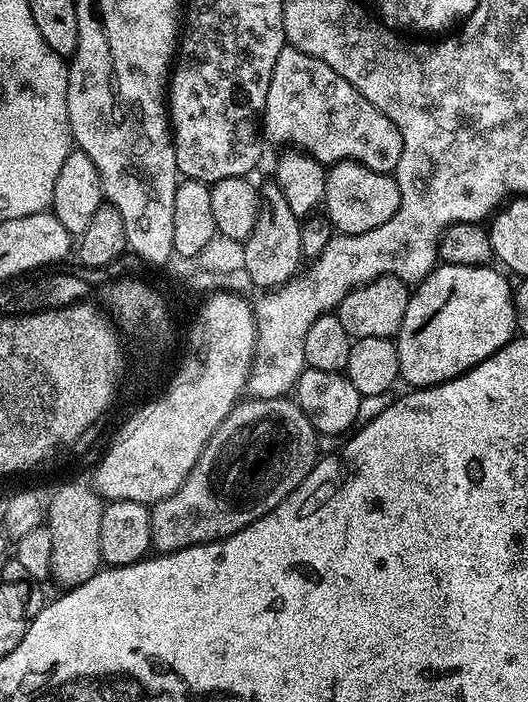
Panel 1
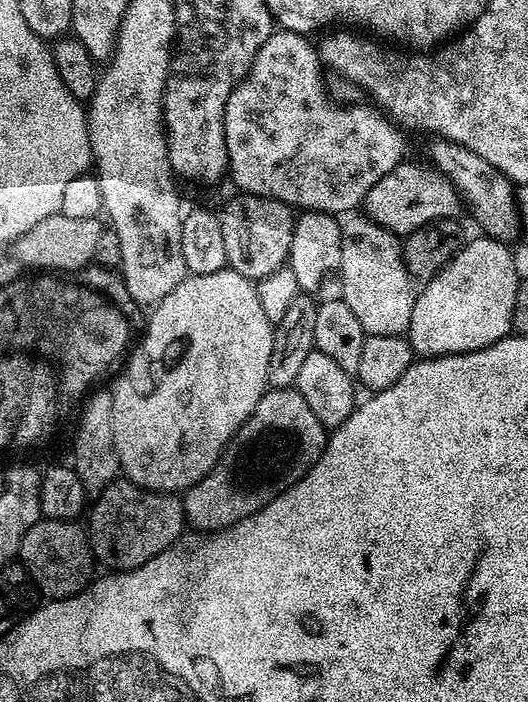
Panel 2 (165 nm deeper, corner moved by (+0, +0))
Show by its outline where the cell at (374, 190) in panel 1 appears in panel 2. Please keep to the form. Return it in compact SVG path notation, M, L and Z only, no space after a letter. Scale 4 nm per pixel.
M402 162L394 170L390 170L386 178L378 178L362 205L363 215L369 216L378 226L395 232L401 238L436 220L459 217L460 208L462 212L460 195L450 180L423 163L408 163Z

